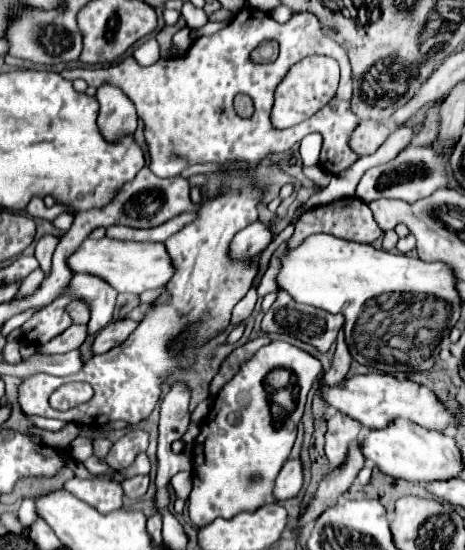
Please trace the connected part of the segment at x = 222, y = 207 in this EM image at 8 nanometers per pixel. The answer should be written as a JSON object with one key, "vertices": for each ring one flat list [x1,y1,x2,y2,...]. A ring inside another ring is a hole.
{"vertices":[[226,169,218,173,222,175,220,193,204,201,198,209,198,217,166,241,166,249,176,265,174,281,168,283,168,297,156,301,154,309,144,317,138,329,122,345,88,359,80,373,70,377,38,373,24,379,18,387,18,403,24,413,52,417,66,423,72,421,78,425,102,425,114,419,138,425,140,421,144,421,144,417,152,413,154,405,158,403,162,375,170,373,174,367,180,365,180,361,176,361,174,355,168,353,168,347,174,337,184,329,184,325,196,323,196,345,214,337,230,323,232,307,248,293,258,266,252,263,253,258,230,261,228,245,240,229,258,219,258,203,262,201,262,191,260,185,248,177,240,177,238,173,230,173],[70,381,90,383,94,389,94,397,88,403,64,413,52,409,48,405,48,397,60,385]]}

